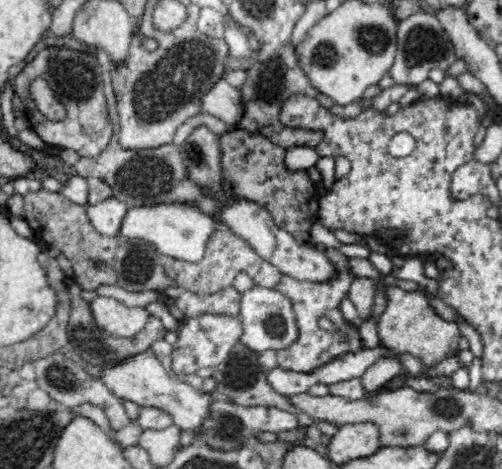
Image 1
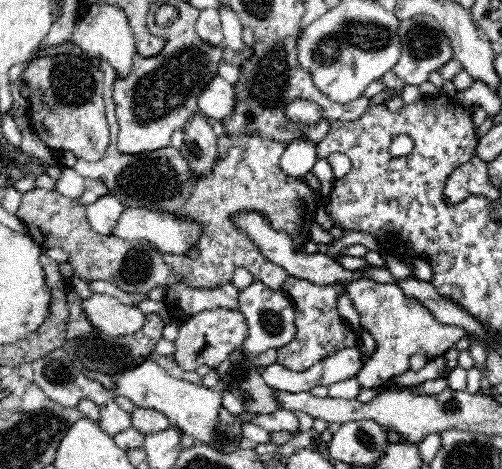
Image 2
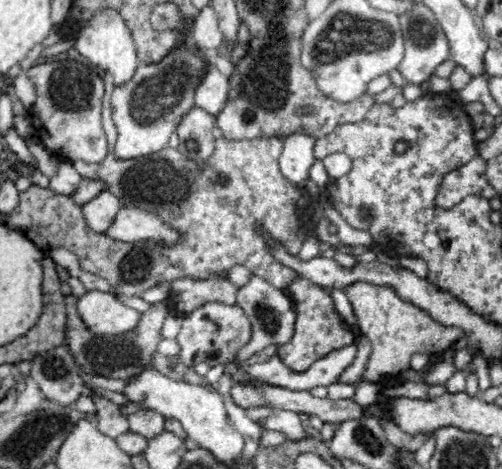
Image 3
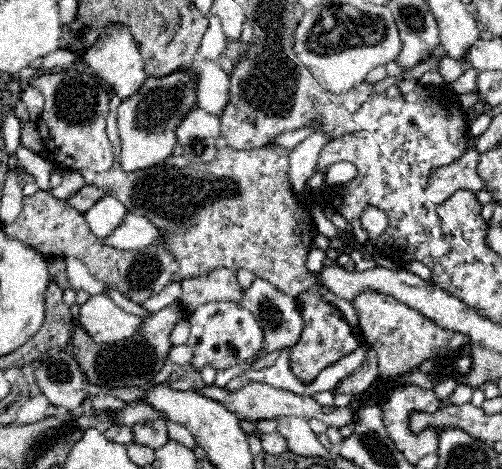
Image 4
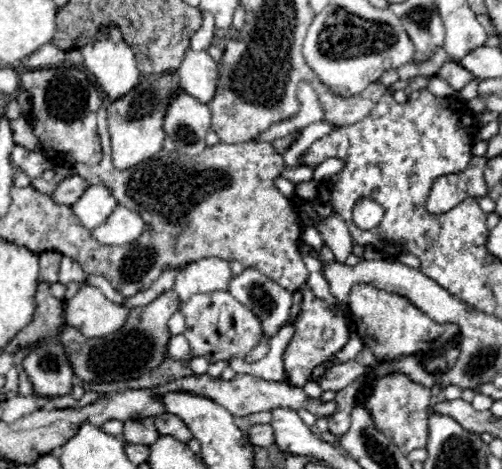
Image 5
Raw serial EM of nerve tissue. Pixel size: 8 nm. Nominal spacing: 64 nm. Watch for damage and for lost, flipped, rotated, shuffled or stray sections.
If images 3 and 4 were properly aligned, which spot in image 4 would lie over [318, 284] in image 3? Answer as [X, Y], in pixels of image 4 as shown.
[325, 291]

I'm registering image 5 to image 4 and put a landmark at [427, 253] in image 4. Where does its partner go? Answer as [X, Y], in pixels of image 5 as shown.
[420, 246]

